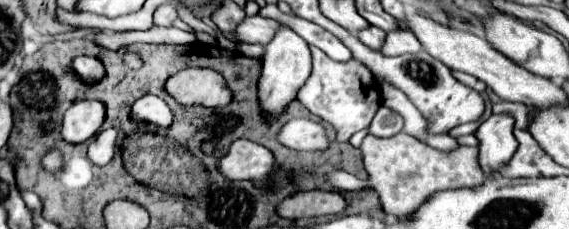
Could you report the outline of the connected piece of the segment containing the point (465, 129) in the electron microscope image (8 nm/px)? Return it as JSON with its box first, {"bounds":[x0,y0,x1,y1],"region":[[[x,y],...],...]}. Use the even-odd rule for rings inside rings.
{"bounds":[449,121,480,138],"region":[[[480,121],[459,125],[459,126],[453,128],[449,132],[449,134],[455,138],[458,138],[458,137],[464,136],[464,135],[474,134],[476,132],[476,130],[478,129],[479,125],[480,125]]]}

